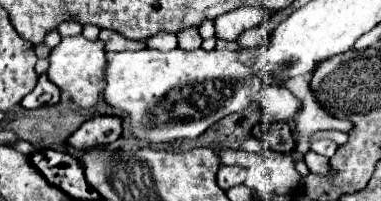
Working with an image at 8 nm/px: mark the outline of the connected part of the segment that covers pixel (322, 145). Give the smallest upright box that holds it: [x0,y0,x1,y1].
[311,139,337,157]

